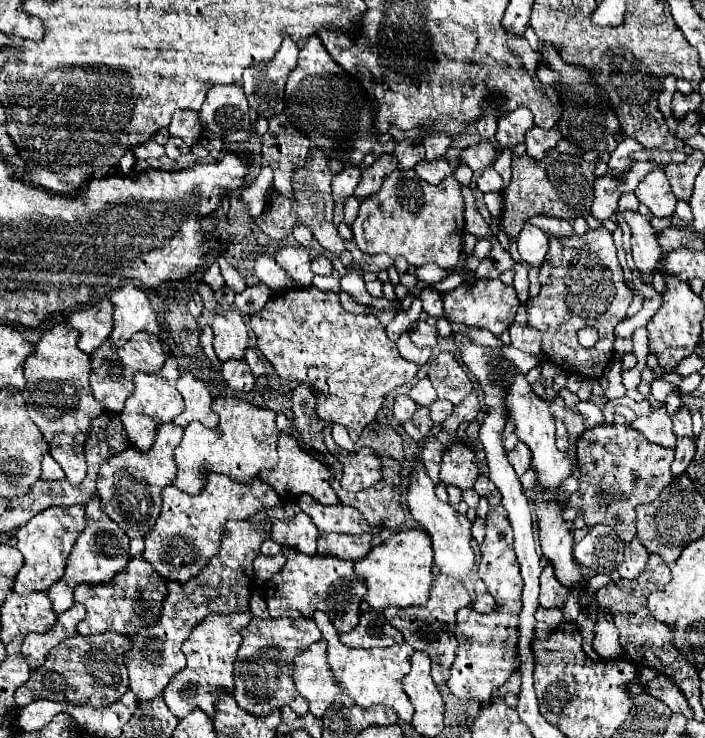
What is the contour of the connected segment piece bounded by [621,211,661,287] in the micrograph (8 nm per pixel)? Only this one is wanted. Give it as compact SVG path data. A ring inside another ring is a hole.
M627 211L621 215L627 219L631 227L631 253L639 277L645 285L651 287L653 273L659 269L659 259L661 259L661 247L657 243L655 231L641 213Z

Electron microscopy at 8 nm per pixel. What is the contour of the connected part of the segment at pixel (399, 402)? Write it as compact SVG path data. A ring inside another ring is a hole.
M397 395L397 397L395 397L393 415L395 415L395 419L397 419L401 425L413 417L415 409L417 409L417 403L413 403L411 397L407 397L407 395Z

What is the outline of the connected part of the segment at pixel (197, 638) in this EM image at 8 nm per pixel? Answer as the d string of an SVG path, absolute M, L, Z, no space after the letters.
M215 615L205 617L191 633L191 637L183 643L183 653L187 657L187 667L179 671L171 683L163 691L163 701L171 709L177 719L187 717L195 707L199 707L209 717L215 715L215 705L219 699L219 691L233 693L233 663L237 657L237 649L241 645L241 629L247 627L251 615Z

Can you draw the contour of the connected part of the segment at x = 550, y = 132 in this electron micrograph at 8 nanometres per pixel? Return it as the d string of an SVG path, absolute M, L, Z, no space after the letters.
M533 127L525 135L525 147L527 147L525 153L529 157L541 161L551 149L555 149L559 139L563 139L559 129L539 129L539 127Z

